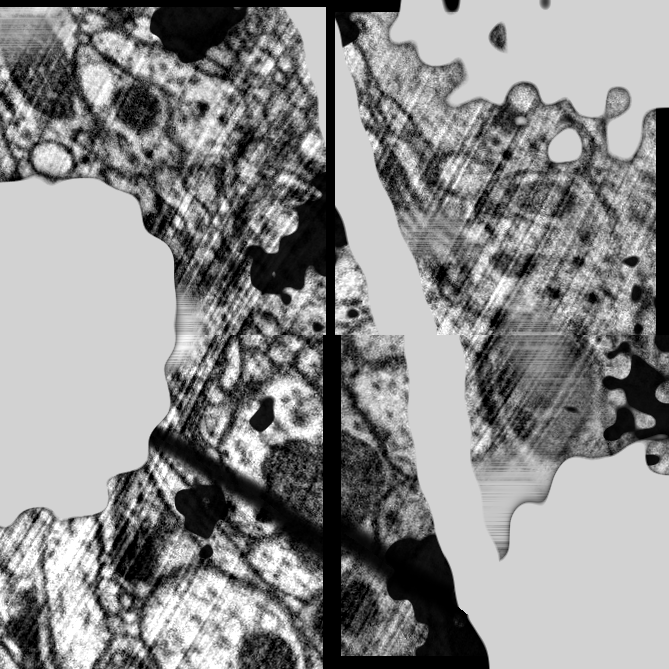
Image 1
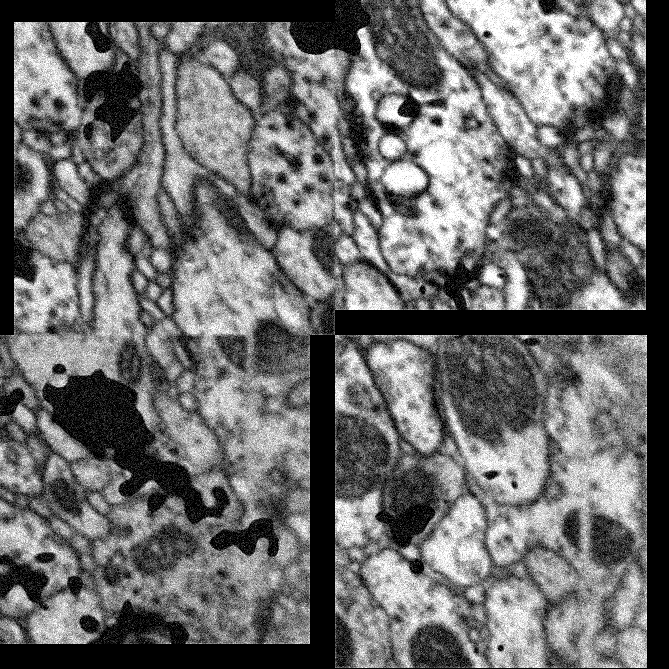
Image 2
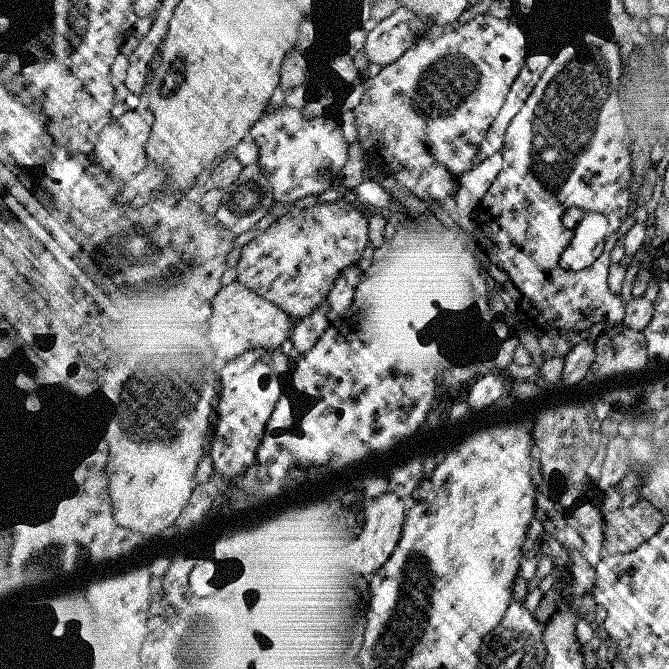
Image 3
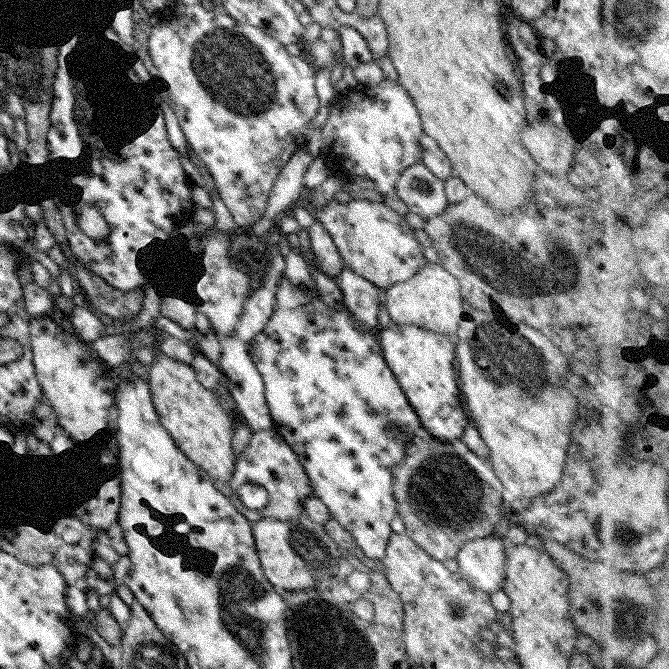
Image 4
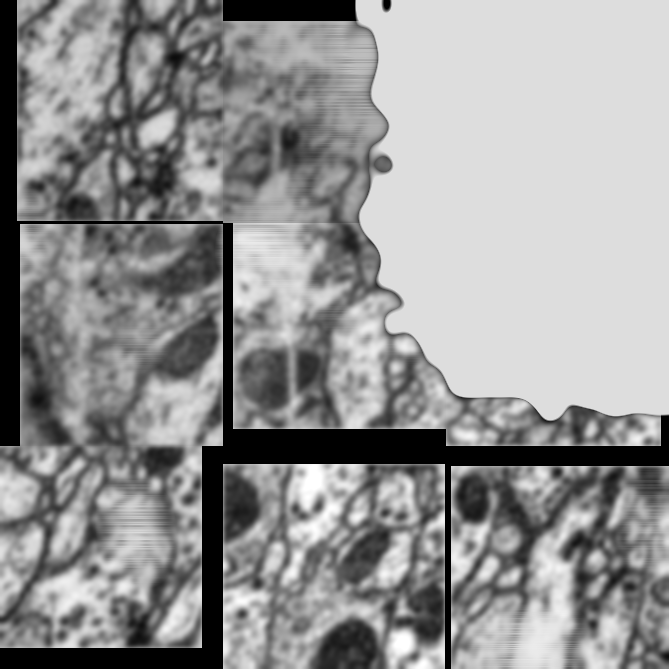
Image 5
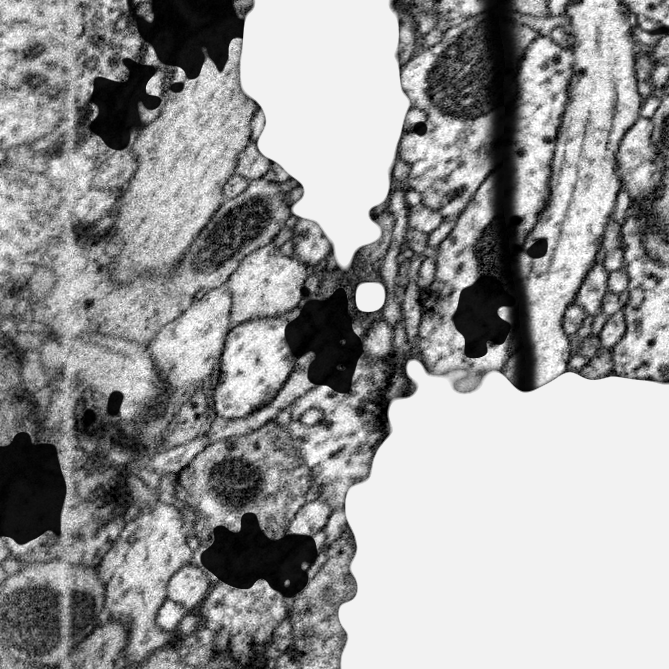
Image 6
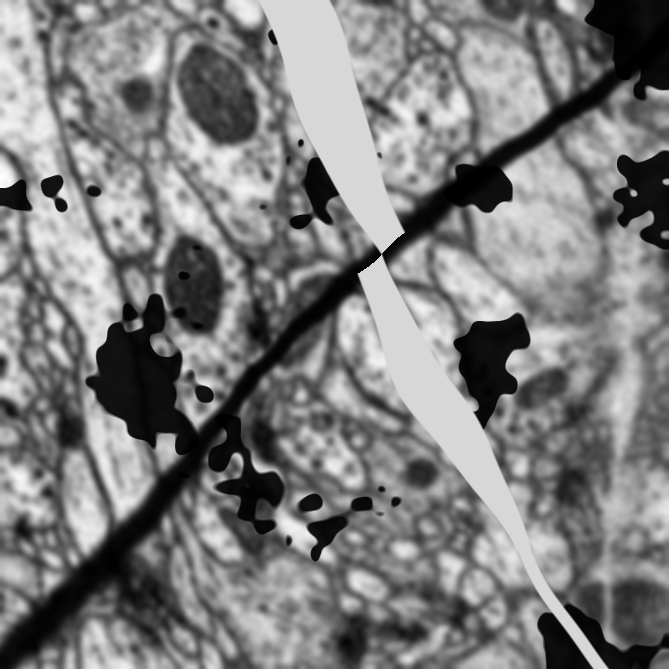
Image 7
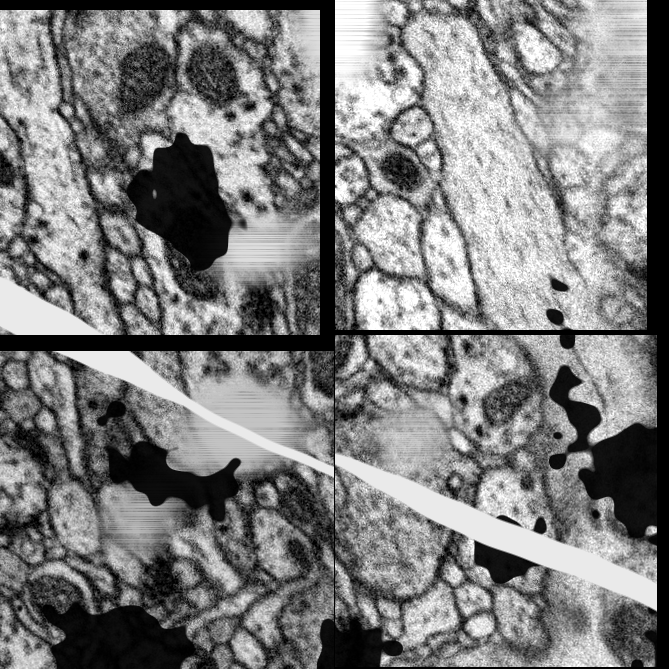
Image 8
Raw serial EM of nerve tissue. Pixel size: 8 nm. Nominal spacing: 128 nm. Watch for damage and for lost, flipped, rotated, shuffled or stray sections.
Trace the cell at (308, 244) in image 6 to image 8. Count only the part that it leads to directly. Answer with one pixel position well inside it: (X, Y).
(345, 183)

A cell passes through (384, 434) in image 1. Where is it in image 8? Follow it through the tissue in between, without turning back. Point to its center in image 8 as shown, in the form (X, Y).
(396, 325)

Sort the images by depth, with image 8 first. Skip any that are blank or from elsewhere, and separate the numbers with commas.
8, 7, 6, 5, 4, 3, 2, 1

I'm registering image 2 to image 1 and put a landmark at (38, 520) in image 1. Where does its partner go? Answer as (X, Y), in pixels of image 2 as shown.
(77, 218)

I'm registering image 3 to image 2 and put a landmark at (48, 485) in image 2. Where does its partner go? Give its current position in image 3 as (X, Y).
(264, 186)

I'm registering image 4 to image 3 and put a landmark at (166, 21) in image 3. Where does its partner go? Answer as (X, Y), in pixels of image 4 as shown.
(503, 17)

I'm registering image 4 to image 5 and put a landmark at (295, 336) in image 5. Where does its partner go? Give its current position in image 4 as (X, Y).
(605, 577)

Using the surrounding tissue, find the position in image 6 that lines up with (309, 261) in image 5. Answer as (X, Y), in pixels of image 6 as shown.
(84, 501)

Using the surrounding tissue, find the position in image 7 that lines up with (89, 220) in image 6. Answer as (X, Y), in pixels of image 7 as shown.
(606, 194)

